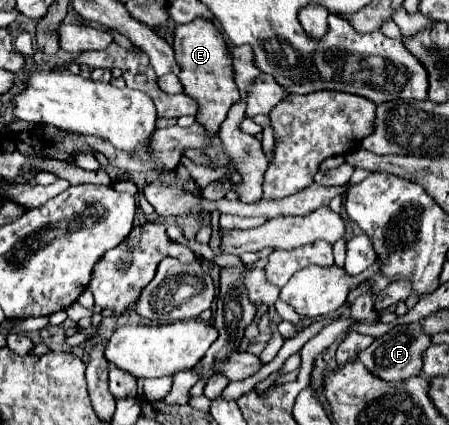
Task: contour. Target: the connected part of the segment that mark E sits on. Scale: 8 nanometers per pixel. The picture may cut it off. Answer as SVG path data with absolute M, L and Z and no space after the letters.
M194 18L190 24L178 24L174 28L172 48L182 68L178 78L184 86L184 94L194 96L200 104L200 112L196 120L202 122L210 134L216 134L230 106L240 98L236 80L234 80L234 68L232 68L232 56L230 56L228 44L224 42L222 34L216 30L216 26L210 20Z

